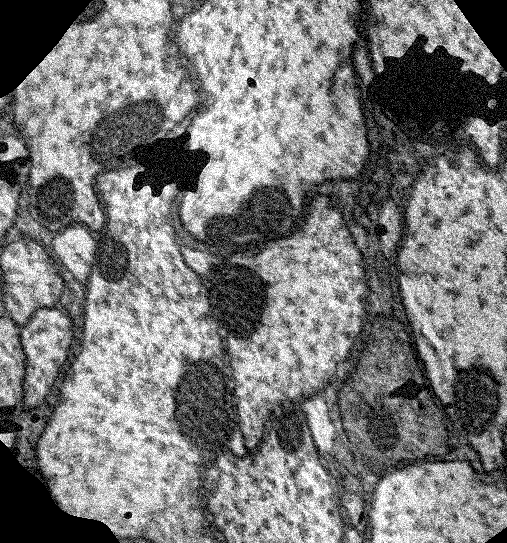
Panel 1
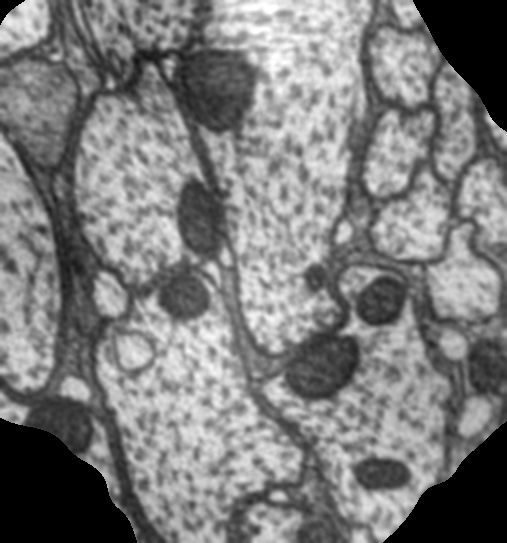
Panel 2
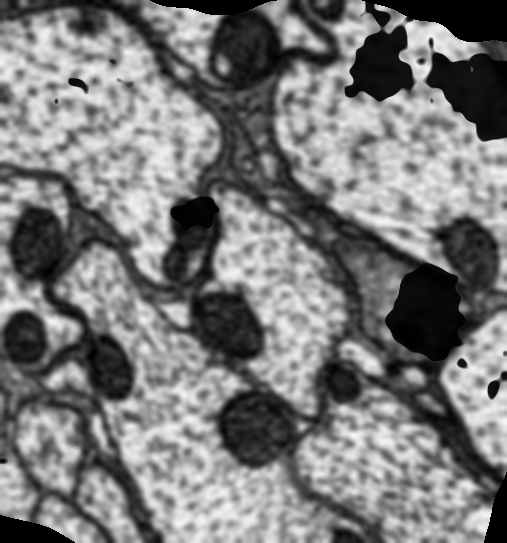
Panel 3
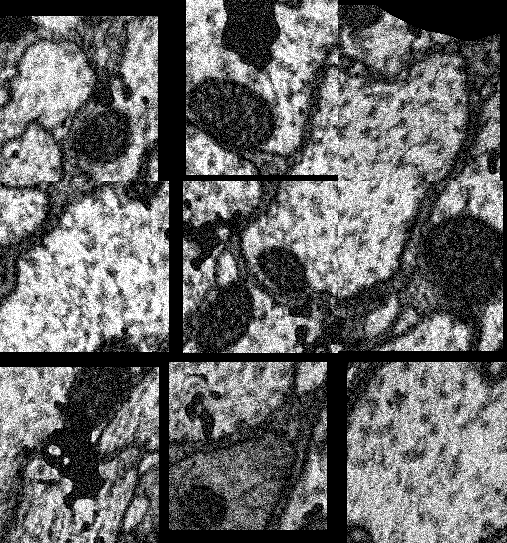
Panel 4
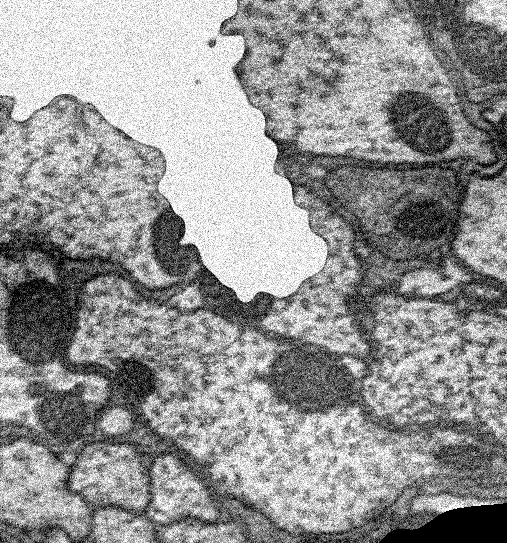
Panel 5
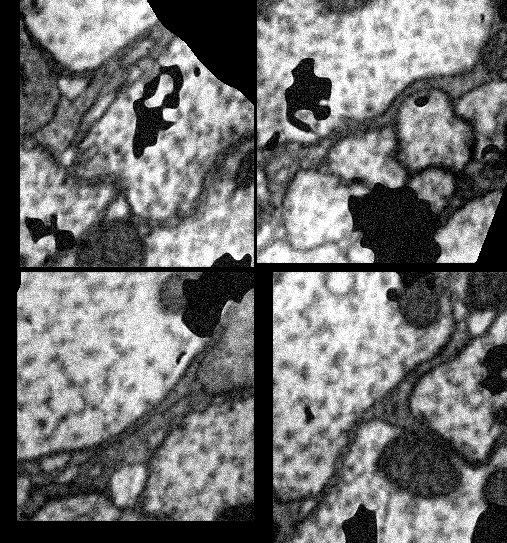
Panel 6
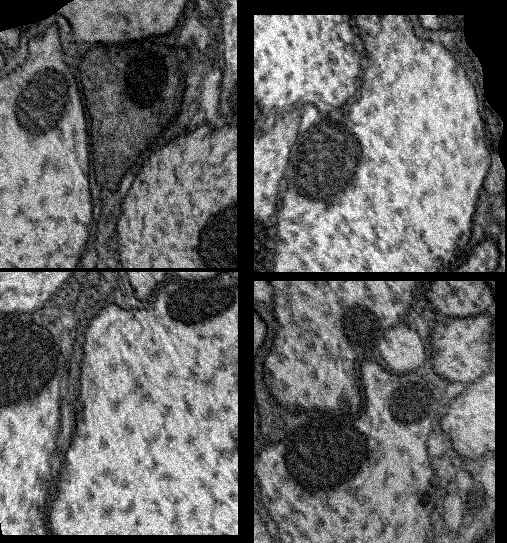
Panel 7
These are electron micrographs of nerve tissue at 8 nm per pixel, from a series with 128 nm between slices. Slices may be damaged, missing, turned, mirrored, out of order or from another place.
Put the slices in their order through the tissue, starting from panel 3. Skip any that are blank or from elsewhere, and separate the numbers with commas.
3, 1, 7, 5, 4, 6, 2

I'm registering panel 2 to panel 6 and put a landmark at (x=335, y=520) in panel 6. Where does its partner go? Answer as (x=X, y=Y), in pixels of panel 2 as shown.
(x=342, y=452)

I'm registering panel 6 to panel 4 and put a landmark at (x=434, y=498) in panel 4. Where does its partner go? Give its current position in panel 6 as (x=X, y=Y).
(x=79, y=302)

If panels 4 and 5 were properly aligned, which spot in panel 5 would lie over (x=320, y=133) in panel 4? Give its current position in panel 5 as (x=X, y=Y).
(x=23, y=229)

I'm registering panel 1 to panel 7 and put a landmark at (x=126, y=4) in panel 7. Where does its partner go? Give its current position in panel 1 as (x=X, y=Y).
(x=430, y=503)

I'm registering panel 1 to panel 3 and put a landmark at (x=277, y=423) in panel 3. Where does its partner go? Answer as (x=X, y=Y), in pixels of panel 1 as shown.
(x=217, y=417)

